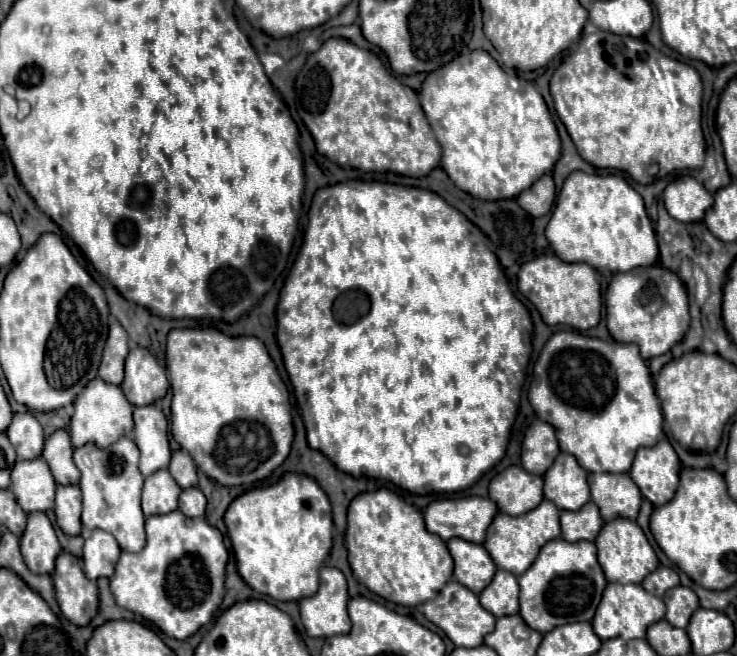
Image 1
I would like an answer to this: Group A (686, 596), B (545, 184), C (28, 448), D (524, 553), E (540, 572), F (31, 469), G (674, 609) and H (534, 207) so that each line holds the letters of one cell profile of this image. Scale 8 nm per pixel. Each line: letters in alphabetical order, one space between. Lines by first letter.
A G
B H
C
D
E
F

